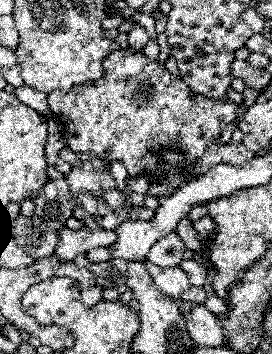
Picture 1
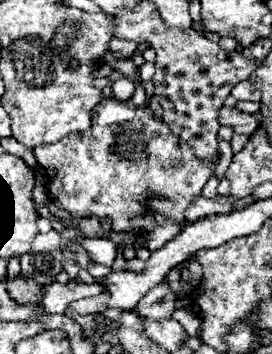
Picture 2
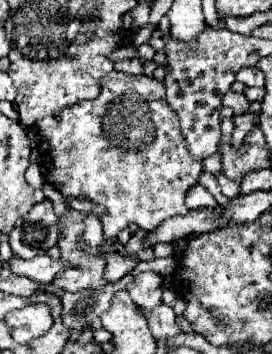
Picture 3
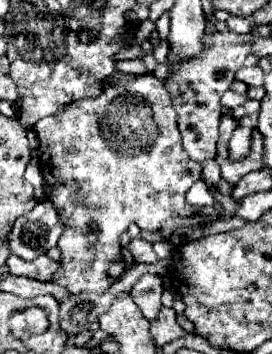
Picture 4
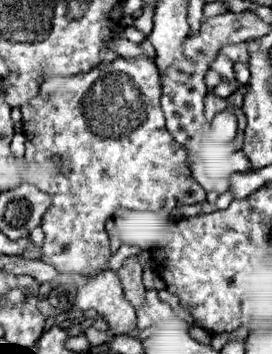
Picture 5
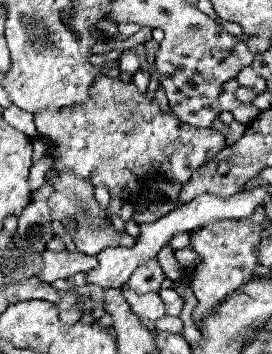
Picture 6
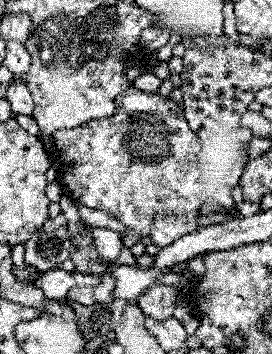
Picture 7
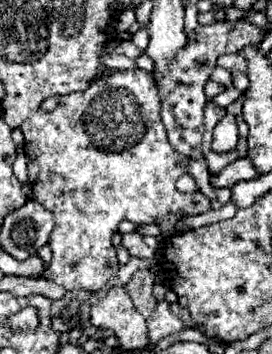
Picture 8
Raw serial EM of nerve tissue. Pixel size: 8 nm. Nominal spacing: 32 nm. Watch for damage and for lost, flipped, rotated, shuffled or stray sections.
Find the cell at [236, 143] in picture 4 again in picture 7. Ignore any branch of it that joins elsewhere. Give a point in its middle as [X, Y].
[259, 146]

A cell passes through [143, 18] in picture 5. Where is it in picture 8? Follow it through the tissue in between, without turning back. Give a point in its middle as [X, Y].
[141, 39]

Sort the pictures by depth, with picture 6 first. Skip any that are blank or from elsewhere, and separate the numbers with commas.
6, 1, 2, 7, 3, 4, 8, 5

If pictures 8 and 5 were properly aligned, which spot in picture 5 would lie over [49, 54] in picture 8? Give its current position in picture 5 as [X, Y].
[53, 35]

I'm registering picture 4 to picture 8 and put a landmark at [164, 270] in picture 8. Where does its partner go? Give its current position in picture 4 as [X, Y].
[172, 278]

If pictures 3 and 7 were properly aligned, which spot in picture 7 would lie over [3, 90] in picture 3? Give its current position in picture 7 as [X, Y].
[22, 103]

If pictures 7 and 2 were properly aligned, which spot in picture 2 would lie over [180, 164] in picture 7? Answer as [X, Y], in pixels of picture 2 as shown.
[164, 167]

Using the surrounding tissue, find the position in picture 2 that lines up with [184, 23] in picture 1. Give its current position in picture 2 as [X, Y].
[169, 73]

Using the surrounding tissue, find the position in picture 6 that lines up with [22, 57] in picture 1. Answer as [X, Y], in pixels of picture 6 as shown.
[12, 78]

